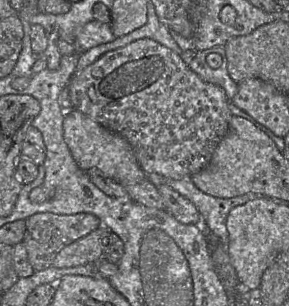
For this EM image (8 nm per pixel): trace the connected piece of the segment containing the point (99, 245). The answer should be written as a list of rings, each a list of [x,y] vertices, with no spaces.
[[[101,225],[86,236],[64,247],[55,257],[56,268],[76,267],[96,263],[104,257],[110,230]]]

